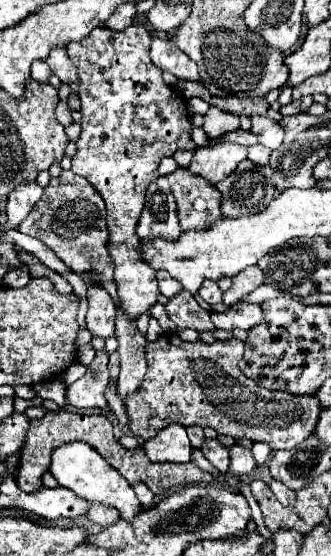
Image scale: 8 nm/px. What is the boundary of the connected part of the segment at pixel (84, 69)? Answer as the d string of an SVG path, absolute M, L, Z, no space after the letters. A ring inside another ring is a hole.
M131 25L125 31L97 27L81 41L67 45L67 55L79 71L83 115L83 131L75 143L77 153L71 159L71 171L85 177L107 205L107 249L115 263L119 303L129 321L147 313L161 295L155 269L145 265L141 253L137 253L141 239L135 231L145 207L145 191L159 177L157 165L163 157L177 149L195 147L189 139L193 125L189 123L187 103L163 81L161 69L149 59L149 47L151 35L143 25Z

